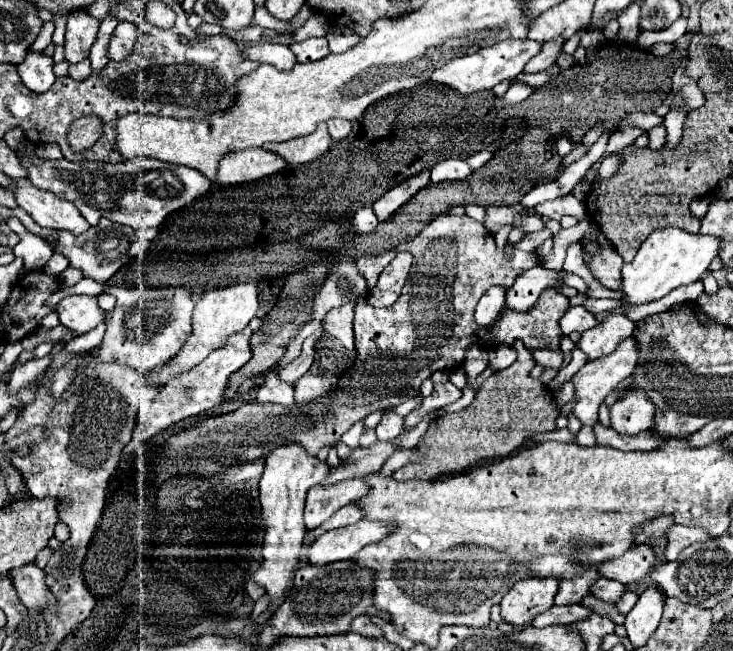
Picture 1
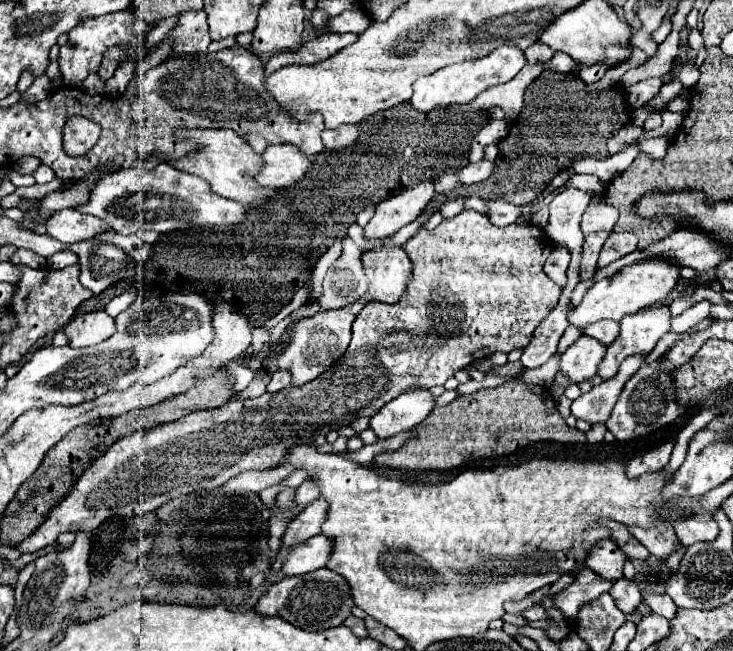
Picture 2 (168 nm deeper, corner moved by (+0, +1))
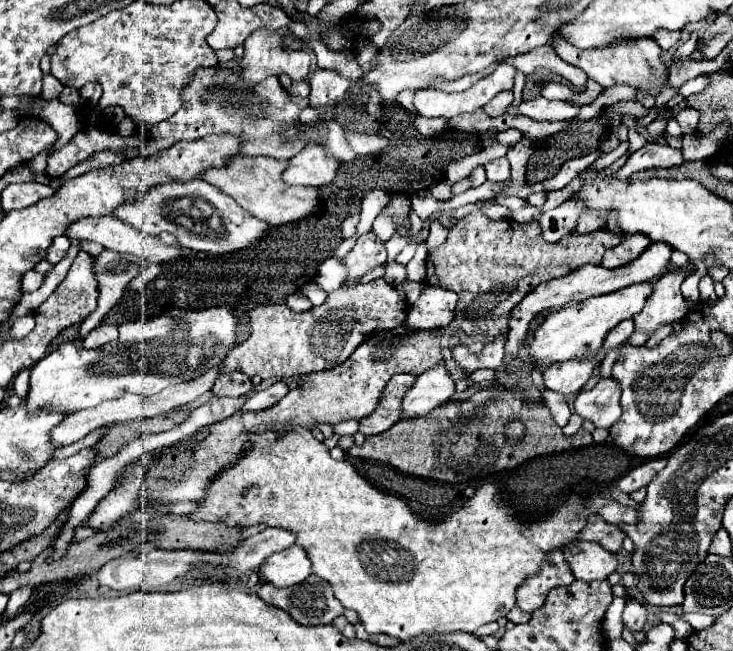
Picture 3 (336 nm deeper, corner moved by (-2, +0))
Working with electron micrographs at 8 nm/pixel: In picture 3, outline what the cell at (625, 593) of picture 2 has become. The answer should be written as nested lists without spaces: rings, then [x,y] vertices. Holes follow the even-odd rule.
[[[629,599],[625,603],[625,611],[623,611],[623,625],[631,631],[631,633],[639,633],[645,627],[647,621],[647,609],[643,603],[639,603],[637,599]]]

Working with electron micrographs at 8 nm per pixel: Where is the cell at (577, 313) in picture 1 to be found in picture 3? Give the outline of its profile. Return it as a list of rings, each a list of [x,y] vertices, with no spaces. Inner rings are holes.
[[[627,319],[627,321],[621,321],[609,335],[607,335],[607,339],[605,339],[605,343],[603,343],[603,347],[605,349],[613,349],[613,347],[619,347],[619,345],[623,345],[627,339],[629,339],[629,335],[633,333],[633,329],[635,329],[635,325],[633,325],[633,321],[631,319]]]

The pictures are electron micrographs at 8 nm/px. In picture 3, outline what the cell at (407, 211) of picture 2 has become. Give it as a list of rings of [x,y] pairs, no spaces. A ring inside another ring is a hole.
[[[373,231],[361,235],[353,247],[353,251],[343,259],[347,267],[347,277],[343,285],[359,285],[361,277],[369,273],[373,267],[383,265],[387,259],[387,251],[383,243],[375,237]]]

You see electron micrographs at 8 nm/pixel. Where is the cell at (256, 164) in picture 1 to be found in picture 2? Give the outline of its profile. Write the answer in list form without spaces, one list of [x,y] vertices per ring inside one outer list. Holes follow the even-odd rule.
[[[293,144],[269,146],[263,154],[263,166],[253,176],[255,182],[267,188],[285,188],[295,184],[309,168],[311,160],[299,152]]]

